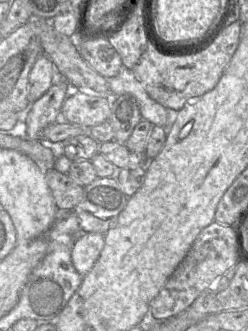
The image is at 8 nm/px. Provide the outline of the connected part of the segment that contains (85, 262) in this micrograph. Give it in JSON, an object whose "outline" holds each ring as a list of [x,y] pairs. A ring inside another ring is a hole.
{"outline":[[[81,233],[72,243],[71,260],[81,276],[93,268],[104,247],[104,234]]]}

